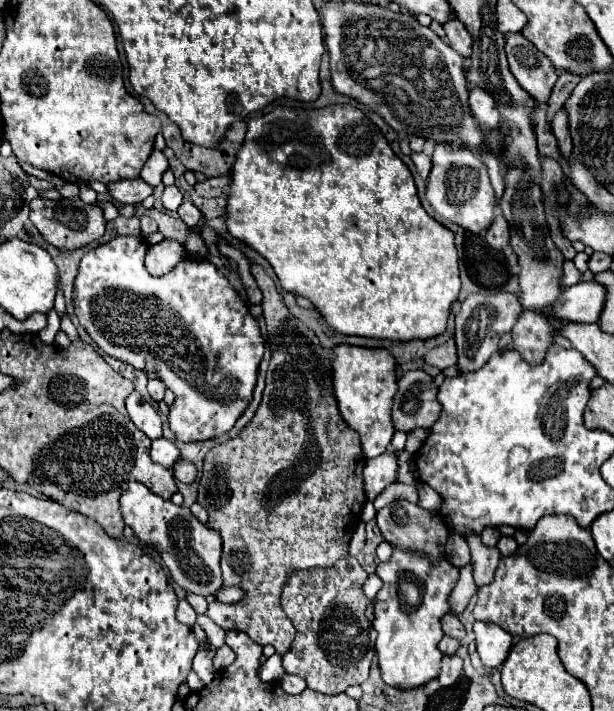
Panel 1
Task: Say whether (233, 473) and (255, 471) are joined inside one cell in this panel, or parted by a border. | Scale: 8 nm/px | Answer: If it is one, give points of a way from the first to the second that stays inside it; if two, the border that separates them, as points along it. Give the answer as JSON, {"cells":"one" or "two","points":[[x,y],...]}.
{"cells":"one","points":[[246,468]]}

